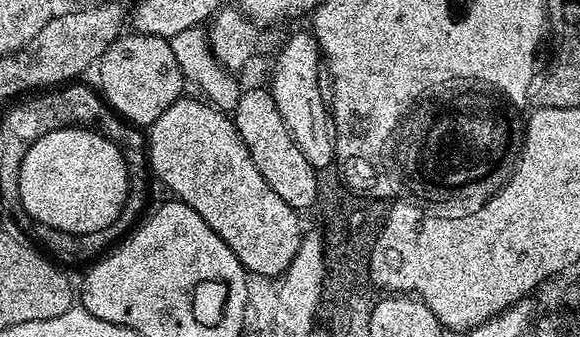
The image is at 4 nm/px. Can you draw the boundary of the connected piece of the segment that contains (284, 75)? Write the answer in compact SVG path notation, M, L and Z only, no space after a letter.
M310 30L295 31L284 41L275 59L269 90L273 101L277 101L277 113L281 113L285 129L289 129L293 141L297 141L297 149L301 149L316 172L323 173L330 163L332 166L336 162L336 158L329 103L325 98L324 84L323 87L319 84L319 71L321 75L321 52L314 34Z

